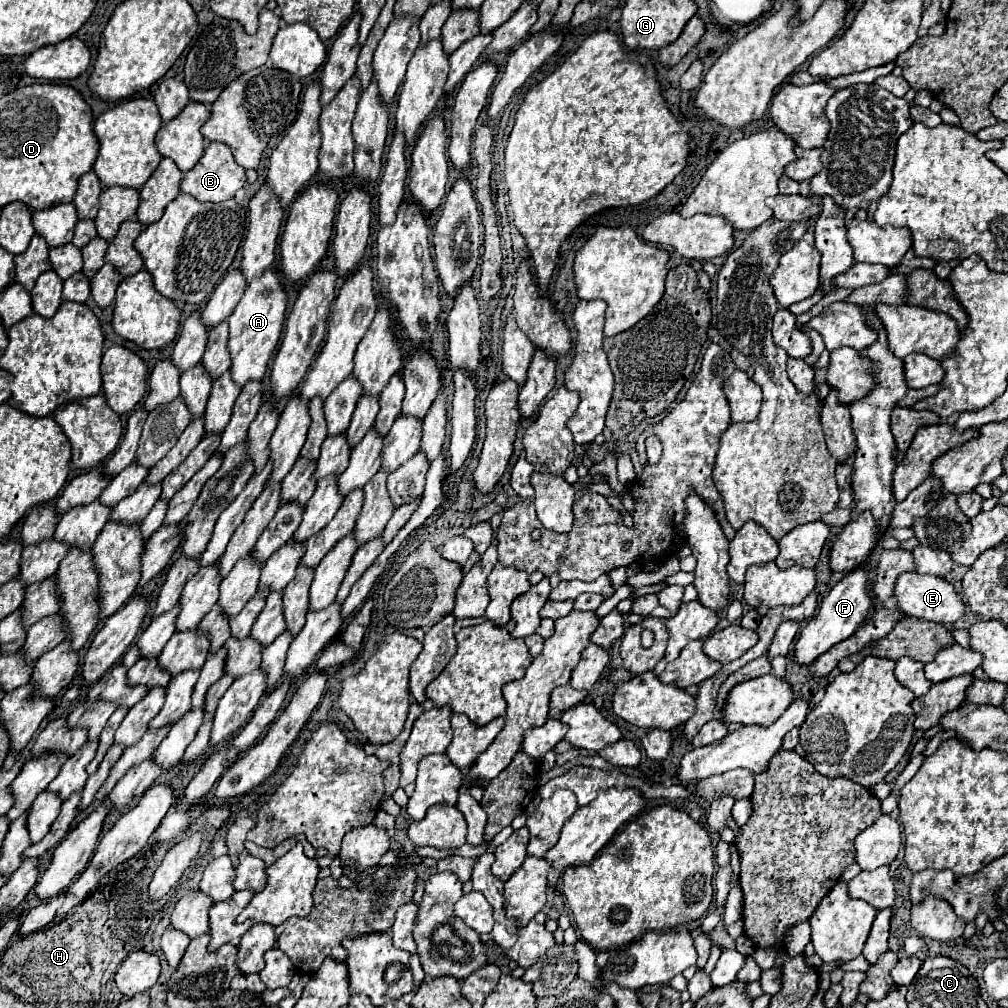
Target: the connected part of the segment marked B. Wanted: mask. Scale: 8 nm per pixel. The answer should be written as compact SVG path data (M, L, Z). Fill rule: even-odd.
M209 142L201 160L189 172L183 174L181 190L185 194L191 194L193 198L197 198L199 202L223 202L223 200L233 198L235 192L239 188L243 188L245 184L247 184L245 168L235 162L233 152L229 150L229 146L225 146L223 142Z

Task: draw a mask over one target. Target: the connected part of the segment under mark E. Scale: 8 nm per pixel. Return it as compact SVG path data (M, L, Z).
M905 572L897 578L895 598L897 598L899 610L905 616L915 616L915 618L937 622L943 626L955 624L965 612L965 604L961 596L955 592L955 588L945 578L939 578L939 576L923 576L917 572Z

